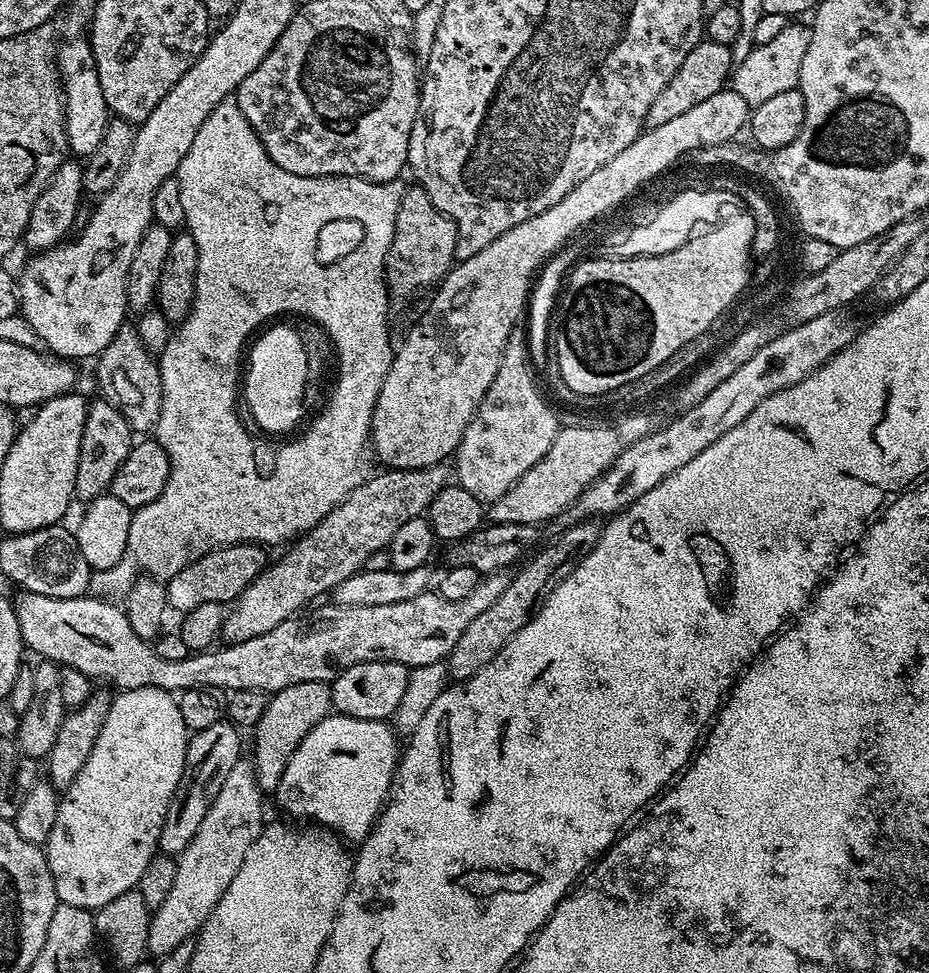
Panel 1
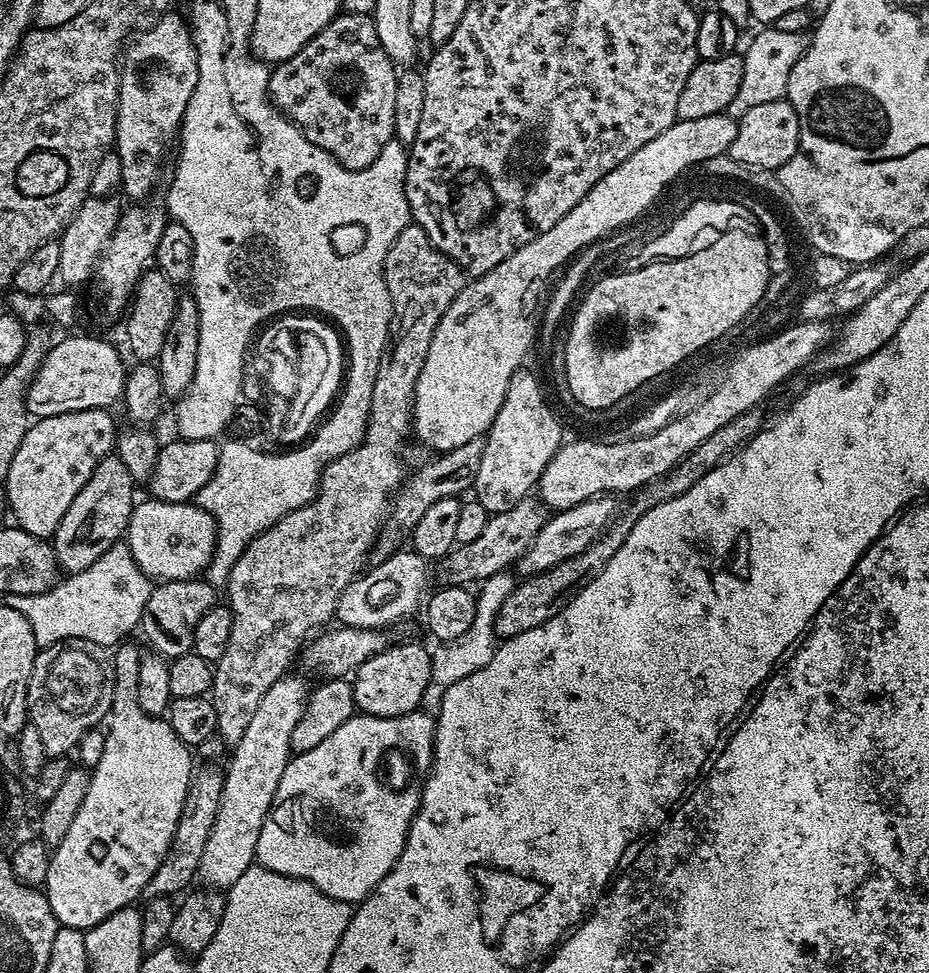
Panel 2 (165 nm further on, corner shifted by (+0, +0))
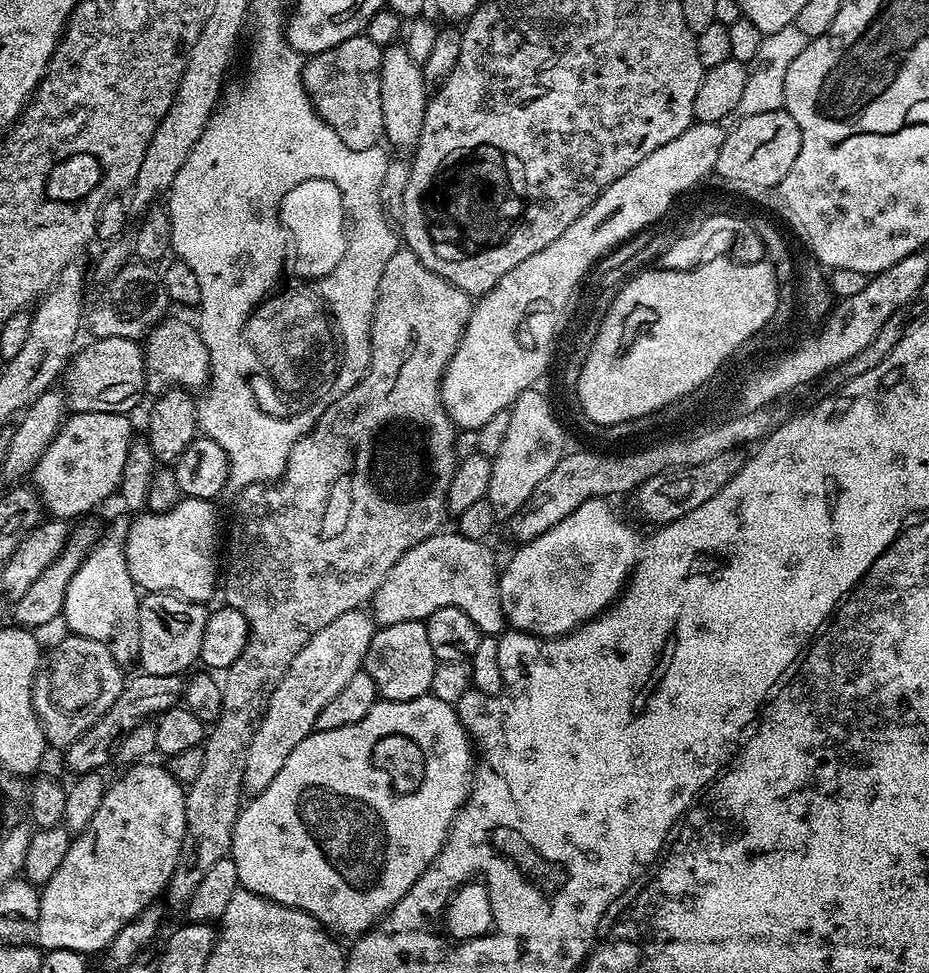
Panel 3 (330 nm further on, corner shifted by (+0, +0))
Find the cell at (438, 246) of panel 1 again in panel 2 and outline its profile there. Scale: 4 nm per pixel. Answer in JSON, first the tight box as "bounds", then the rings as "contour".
{"bounds":[210,222,466,746],"contour":[[[412,222],[409,223],[408,227],[400,231],[398,238],[394,238],[394,242],[386,254],[384,277],[386,278],[386,290],[390,290],[392,321],[390,322],[390,330],[388,331],[388,346],[384,349],[384,357],[378,366],[378,374],[374,378],[374,394],[370,398],[368,431],[364,434],[364,441],[356,448],[350,449],[346,454],[342,454],[338,458],[330,461],[320,474],[320,486],[316,497],[306,506],[302,506],[298,510],[286,514],[274,526],[270,526],[262,534],[254,537],[250,542],[250,546],[246,546],[246,550],[238,558],[238,562],[234,562],[234,570],[230,570],[230,574],[228,575],[226,585],[228,597],[226,597],[226,603],[232,609],[230,643],[226,646],[226,654],[222,654],[222,658],[215,661],[212,674],[212,691],[210,693],[210,699],[214,706],[214,714],[218,714],[218,726],[216,730],[219,736],[224,739],[225,745],[234,746],[240,741],[242,734],[246,734],[246,726],[250,723],[250,718],[254,718],[254,710],[258,710],[258,702],[262,702],[263,696],[266,695],[266,690],[270,690],[270,686],[274,686],[274,682],[278,682],[283,676],[289,675],[291,668],[288,667],[295,660],[297,663],[298,657],[301,655],[302,649],[309,637],[319,633],[329,623],[327,620],[329,619],[331,621],[335,617],[339,595],[342,594],[342,590],[346,586],[350,585],[353,579],[365,571],[366,561],[369,559],[370,553],[376,543],[376,538],[380,535],[380,529],[390,511],[390,501],[405,479],[406,471],[404,472],[404,464],[400,461],[400,456],[396,451],[399,450],[400,443],[407,436],[410,436],[412,432],[412,395],[414,394],[414,386],[418,382],[418,374],[422,374],[422,362],[426,362],[426,354],[430,350],[430,338],[434,338],[434,330],[438,326],[442,314],[446,314],[450,302],[454,302],[454,298],[458,298],[458,294],[463,290],[466,283],[466,273],[450,257],[442,254],[433,246],[430,238],[426,238],[426,230],[422,230],[415,222]]]}

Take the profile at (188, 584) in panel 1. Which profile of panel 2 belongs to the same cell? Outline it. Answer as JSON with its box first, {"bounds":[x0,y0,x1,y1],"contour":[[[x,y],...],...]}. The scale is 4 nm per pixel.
{"bounds":[139,579,217,658],"contour":[[[207,579],[166,580],[157,583],[152,589],[150,598],[144,607],[144,616],[139,627],[144,628],[144,636],[153,653],[165,658],[181,656],[192,651],[194,642],[194,626],[198,626],[198,618],[206,614],[213,604],[217,603],[217,589]]]}

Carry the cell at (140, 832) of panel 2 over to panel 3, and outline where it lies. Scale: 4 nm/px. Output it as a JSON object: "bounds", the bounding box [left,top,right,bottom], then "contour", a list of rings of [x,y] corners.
{"bounds":[36,762,186,953],"contour":[[[141,762],[131,765],[104,789],[104,797],[86,826],[66,850],[62,866],[50,882],[42,885],[36,940],[44,950],[74,950],[103,953],[120,930],[165,895],[170,878],[178,866],[182,838],[186,830],[185,789],[169,774],[163,763]]]}

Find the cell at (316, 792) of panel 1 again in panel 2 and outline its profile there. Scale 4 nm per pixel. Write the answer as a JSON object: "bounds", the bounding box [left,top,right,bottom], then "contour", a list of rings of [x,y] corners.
{"bounds":[255,710,436,905],"contour":[[[417,710],[394,718],[357,714],[351,716],[346,722],[342,722],[342,726],[338,726],[338,730],[334,730],[334,734],[330,734],[330,738],[325,738],[319,746],[314,746],[314,750],[295,753],[289,759],[286,770],[282,770],[282,782],[278,782],[272,809],[268,811],[262,822],[262,834],[258,834],[255,863],[259,867],[274,870],[283,876],[293,876],[310,882],[314,886],[318,886],[318,890],[322,890],[322,894],[335,900],[345,900],[350,905],[366,899],[378,886],[378,882],[382,882],[382,878],[386,878],[386,874],[390,874],[390,870],[398,862],[398,858],[406,846],[408,831],[416,816],[416,809],[420,807],[420,795],[424,792],[424,782],[428,778],[429,770],[432,769],[432,740],[435,736],[436,726],[433,717],[424,710]]]}

